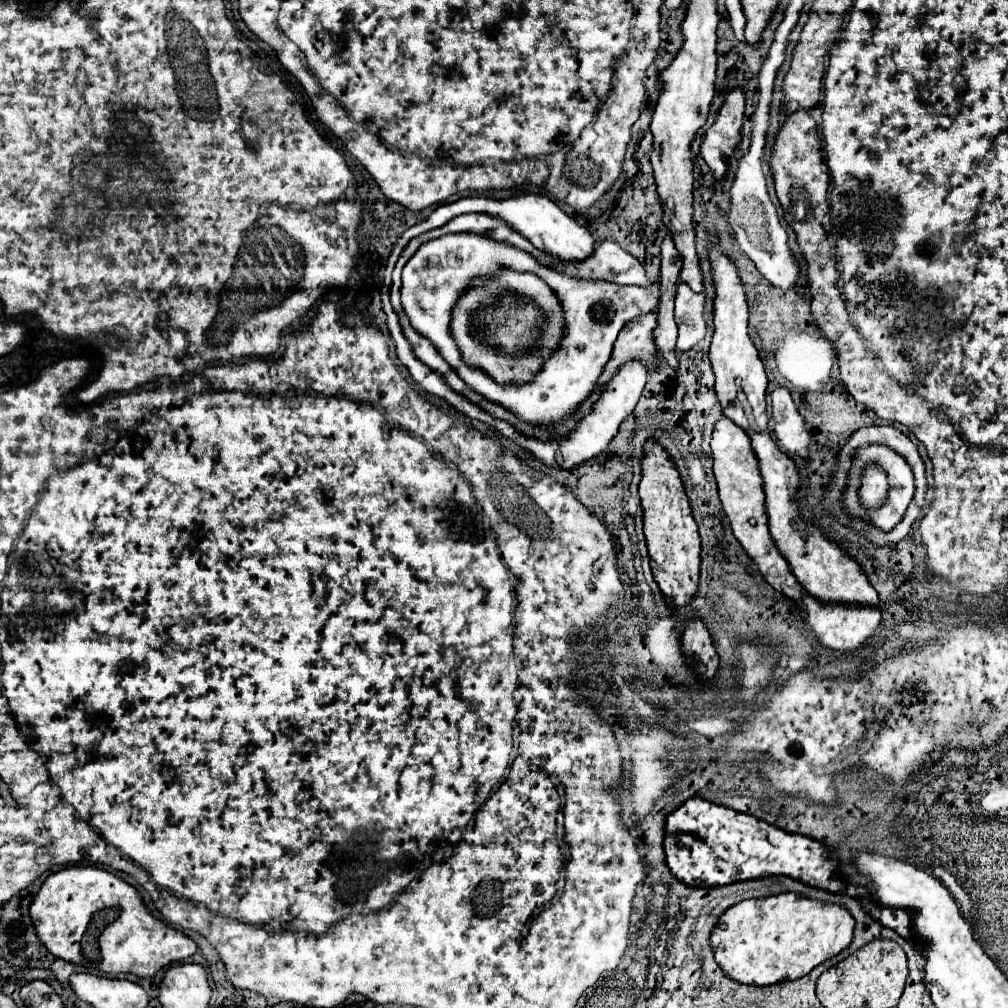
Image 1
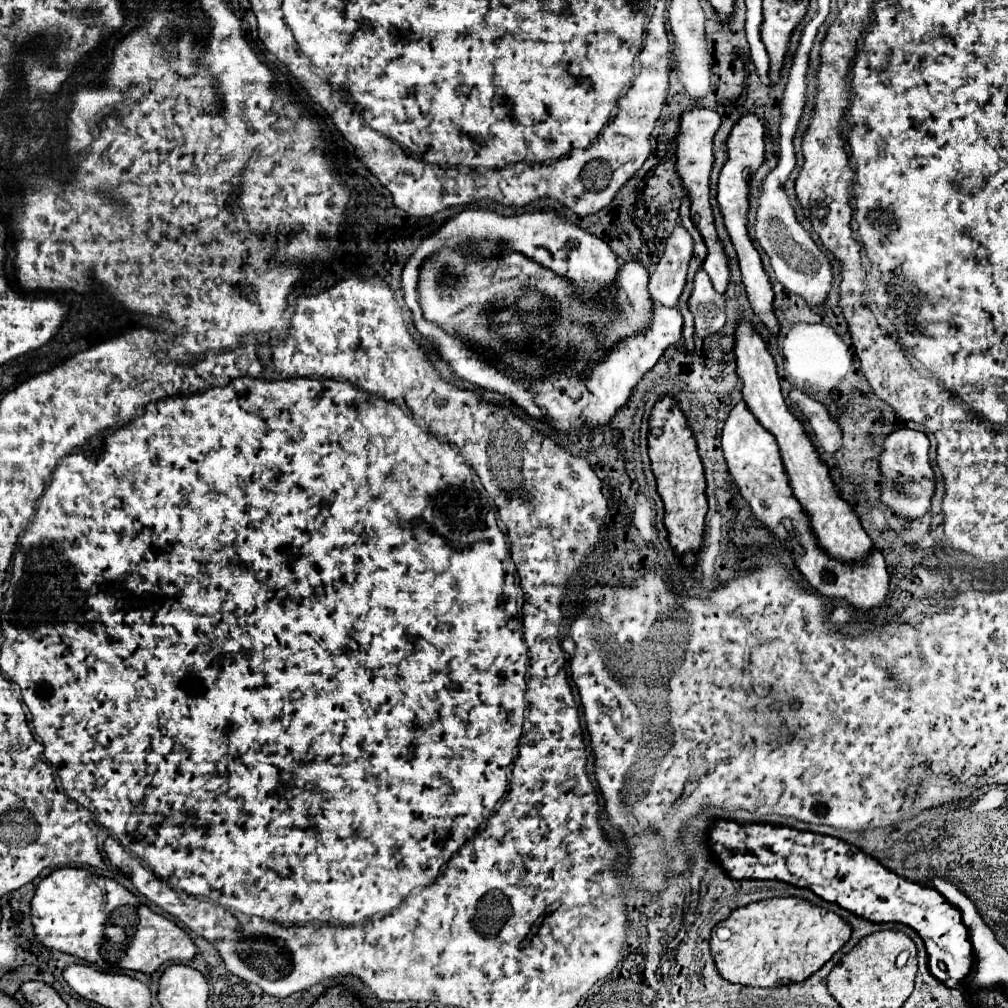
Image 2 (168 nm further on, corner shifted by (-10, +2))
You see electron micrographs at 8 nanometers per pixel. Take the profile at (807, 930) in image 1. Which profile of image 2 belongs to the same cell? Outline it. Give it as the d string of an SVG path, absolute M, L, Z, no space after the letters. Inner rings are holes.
M800 897L762 899L738 907L728 919L718 923L718 927L728 927L732 931L728 941L720 941L712 931L710 949L720 975L730 983L750 987L780 987L808 979L830 961L852 935L850 923L842 917Z

